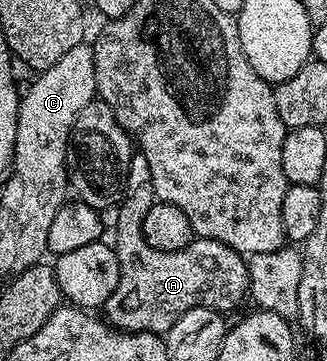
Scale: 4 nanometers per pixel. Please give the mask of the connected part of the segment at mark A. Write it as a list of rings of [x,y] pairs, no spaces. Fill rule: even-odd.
[[[126,186],[126,193],[122,195],[121,202],[116,207],[118,219],[114,222],[114,238],[112,237],[112,245],[116,256],[120,260],[120,284],[116,284],[116,292],[112,292],[112,296],[106,301],[104,307],[104,317],[107,322],[116,330],[124,330],[127,332],[140,332],[148,330],[151,334],[164,336],[172,328],[172,324],[176,324],[176,320],[180,320],[180,316],[184,316],[184,312],[188,312],[197,306],[203,306],[209,310],[217,310],[219,312],[227,312],[226,310],[234,310],[243,301],[248,298],[250,281],[248,280],[248,268],[246,267],[247,259],[243,255],[237,254],[232,248],[228,248],[228,244],[220,244],[216,240],[205,240],[204,244],[201,241],[195,240],[189,246],[180,248],[176,252],[160,252],[156,248],[152,248],[148,244],[148,240],[144,240],[144,236],[138,234],[138,218],[142,218],[142,202],[138,202],[138,190],[134,190],[134,186]]]

